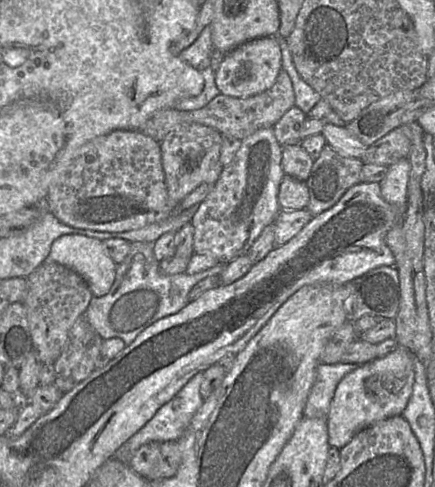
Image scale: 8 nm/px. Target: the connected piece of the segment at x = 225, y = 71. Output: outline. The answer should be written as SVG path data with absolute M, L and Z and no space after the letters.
M276 37L257 38L245 42L226 54L215 74L221 94L249 98L270 89L282 69L281 48Z

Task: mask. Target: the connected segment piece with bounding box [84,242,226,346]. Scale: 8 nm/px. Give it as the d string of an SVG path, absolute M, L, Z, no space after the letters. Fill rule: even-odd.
M133 242L124 261L117 264L115 280L109 292L101 297L92 297L85 316L103 340L121 338L130 345L147 327L178 313L190 302L188 294L193 286L207 277L219 277L226 265L216 265L196 274L167 275L161 272L160 262L155 258L153 243Z

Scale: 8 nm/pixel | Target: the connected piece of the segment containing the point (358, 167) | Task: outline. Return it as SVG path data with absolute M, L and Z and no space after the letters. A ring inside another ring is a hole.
M326 144L320 156L314 160L306 181L309 191L309 203L306 209L315 217L332 208L349 188L361 182L363 166L361 160L342 156Z

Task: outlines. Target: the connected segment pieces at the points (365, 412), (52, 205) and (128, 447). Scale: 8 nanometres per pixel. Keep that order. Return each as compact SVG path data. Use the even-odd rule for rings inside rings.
M405 346L361 364L338 384L327 414L329 445L342 449L363 428L401 415L410 399L415 380L415 356Z
M116 130L108 135L103 135L87 142L77 152L77 156L70 161L65 171L52 181L48 190L46 202L47 210L63 224L73 228L102 232L124 232L139 229L150 224L161 222L178 211L177 207L174 208L171 206L168 197L165 184L165 173L162 165L161 142L137 130Z
M204 372L194 375L188 383L166 404L164 404L154 416L135 434L133 434L117 451L116 458L129 464L133 453L143 444L149 441L164 443L166 441L177 441L188 428L193 416L203 405L203 398L200 393L200 385L204 379Z

